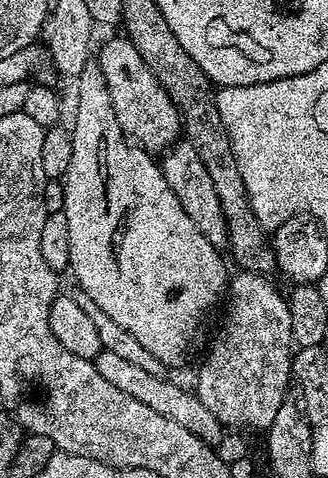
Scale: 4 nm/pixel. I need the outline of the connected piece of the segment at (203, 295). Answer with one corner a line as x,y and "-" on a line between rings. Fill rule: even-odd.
90,61
77,75
78,104
74,107
72,126
72,165
62,183
64,205
61,211
68,221
68,245
70,246
69,270
78,278
77,286
116,325
128,329
152,357
156,357
167,369
182,363
202,318
210,306
223,298
228,287
228,274
222,264
223,252
196,229
192,217
184,213
184,205
176,201
176,193
168,189
164,173
151,152
131,145
123,135
112,109
108,85
97,62

